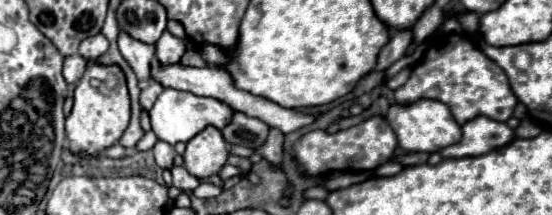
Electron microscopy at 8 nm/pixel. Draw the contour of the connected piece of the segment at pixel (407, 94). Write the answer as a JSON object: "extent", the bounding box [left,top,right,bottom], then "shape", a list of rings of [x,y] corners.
{"extent":[395,33,517,125],"shape":[[[447,33],[435,41],[431,49],[427,49],[421,63],[417,63],[411,71],[411,77],[405,85],[395,89],[397,103],[413,103],[417,99],[437,99],[449,105],[455,121],[463,125],[477,115],[491,117],[495,121],[507,121],[513,115],[517,105],[517,97],[513,95],[507,75],[495,61],[483,55],[465,35]]]}

